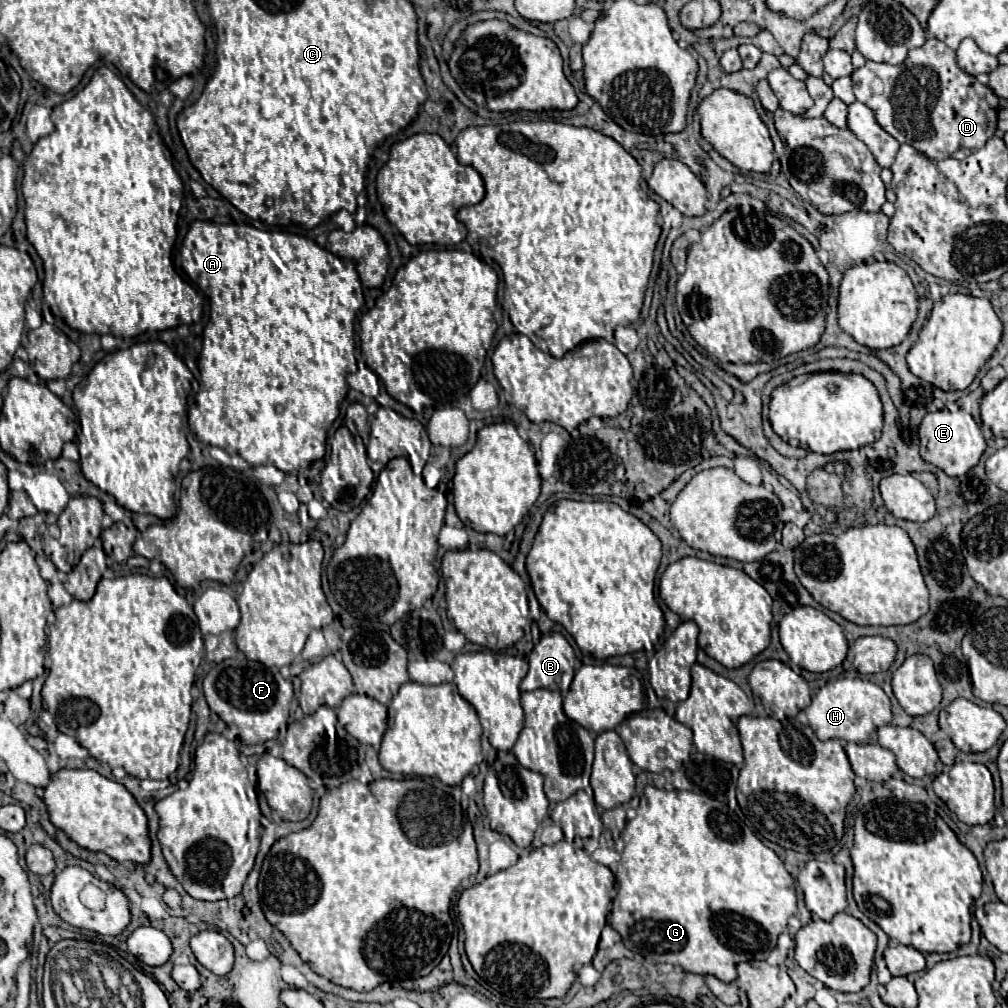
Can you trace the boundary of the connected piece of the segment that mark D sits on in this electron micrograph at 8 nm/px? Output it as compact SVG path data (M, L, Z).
M932 36L924 46L910 50L902 64L866 62L852 72L852 82L856 100L874 112L876 122L886 132L928 158L940 160L960 150L972 154L996 132L998 96L974 76L966 76L954 64L954 50Z

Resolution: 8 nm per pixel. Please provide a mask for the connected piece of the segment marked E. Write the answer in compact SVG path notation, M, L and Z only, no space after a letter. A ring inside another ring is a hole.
M944 408L944 410L936 410L936 412L926 414L918 428L918 436L922 458L926 462L938 466L940 470L944 470L951 477L964 476L970 468L974 468L978 464L982 452L986 450L986 440L982 436L978 424L964 410L950 412Z

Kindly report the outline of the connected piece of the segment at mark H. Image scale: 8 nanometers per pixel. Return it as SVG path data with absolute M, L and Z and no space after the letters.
M842 678L836 682L828 682L812 698L812 704L806 708L806 714L810 720L810 728L820 740L838 738L856 744L868 744L872 740L872 734L880 726L890 724L892 720L890 700L884 690L878 684L862 678Z

